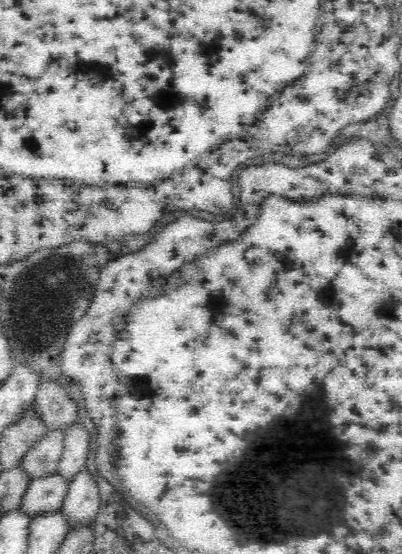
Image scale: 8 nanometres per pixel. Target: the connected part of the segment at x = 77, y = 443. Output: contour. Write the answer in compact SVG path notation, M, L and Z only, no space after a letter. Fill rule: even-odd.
M73 425L64 433L64 450L61 462L58 463L57 474L67 482L86 467L89 449L89 436L80 425Z

